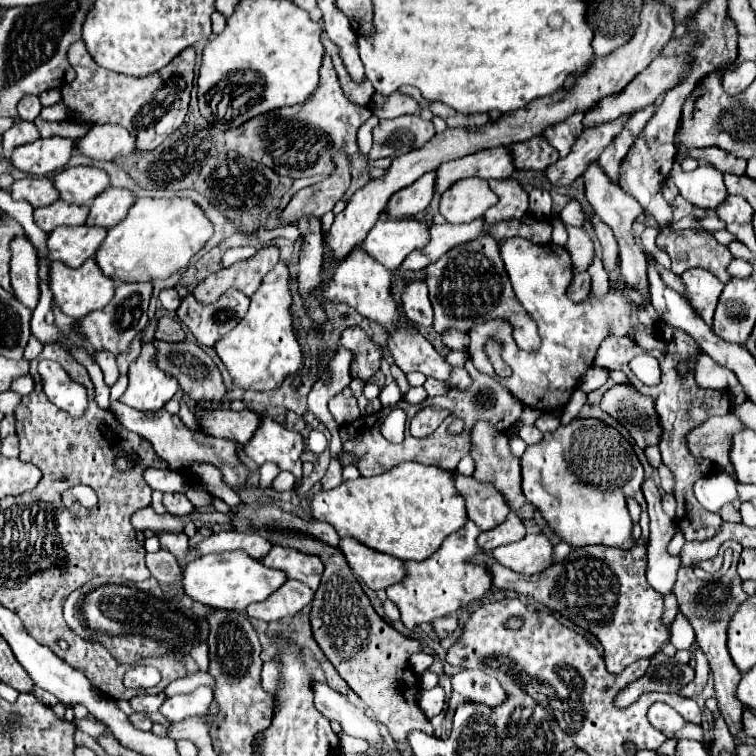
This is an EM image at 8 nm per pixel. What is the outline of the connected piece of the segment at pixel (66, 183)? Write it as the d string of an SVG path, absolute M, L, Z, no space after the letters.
M67 167L53 175L59 199L73 205L89 205L99 193L109 187L109 175L97 167Z

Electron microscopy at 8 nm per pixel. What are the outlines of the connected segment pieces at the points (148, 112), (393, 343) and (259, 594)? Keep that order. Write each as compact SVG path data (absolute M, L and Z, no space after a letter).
M83 41L71 45L69 63L75 69L75 79L61 87L61 101L69 111L69 119L79 125L121 125L131 135L135 135L137 151L153 151L183 123L187 115L195 67L195 51L191 47L181 51L163 69L153 71L145 77L121 75L95 65L91 55L87 55L87 49L83 47Z
M401 315L401 329L389 335L389 351L403 373L421 371L425 377L449 381L453 367L441 357L433 345L413 327L409 319Z
M231 551L231 553L211 553L191 561L183 569L181 589L189 599L205 607L243 613L249 603L267 599L285 581L287 579L283 579L281 571L271 571L269 567L263 567L261 561L251 559L249 555L243 555L243 551Z

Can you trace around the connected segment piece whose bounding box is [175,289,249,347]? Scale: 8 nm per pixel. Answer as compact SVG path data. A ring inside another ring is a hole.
M229 289L215 303L203 305L191 293L181 301L177 319L195 335L201 345L213 347L227 331L231 331L247 313L249 297Z

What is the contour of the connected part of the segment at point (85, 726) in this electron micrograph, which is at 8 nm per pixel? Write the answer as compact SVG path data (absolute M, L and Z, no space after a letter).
M87 715L85 719L81 719L81 721L73 721L73 723L75 723L75 727L79 727L81 731L89 733L93 739L103 737L103 735L105 735L105 731L107 731L107 733L111 733L111 731L103 725L103 721L99 721L99 719L97 719L97 717L93 717L93 715Z

